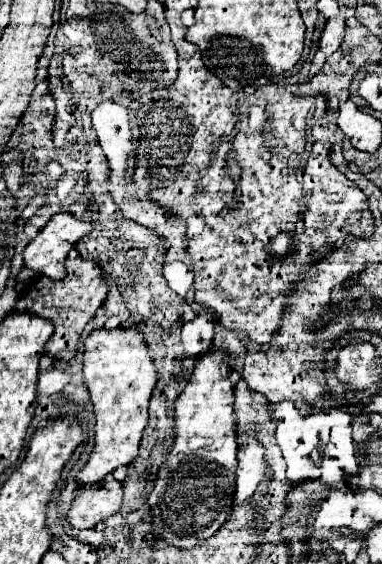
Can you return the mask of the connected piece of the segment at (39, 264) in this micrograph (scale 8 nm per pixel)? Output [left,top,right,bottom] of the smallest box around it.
[25,213,91,279]

